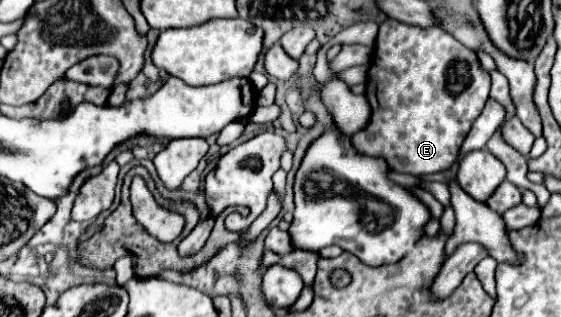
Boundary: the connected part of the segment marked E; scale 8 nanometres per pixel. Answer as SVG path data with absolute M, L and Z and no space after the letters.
M386 19L382 25L380 25L380 31L378 31L378 39L376 39L376 53L374 53L374 59L372 59L372 67L368 71L368 87L366 87L366 99L372 107L372 117L370 117L370 123L360 129L358 135L352 137L354 145L358 151L366 153L366 155L374 155L374 157L384 157L390 165L390 169L398 171L398 173L410 173L410 175L430 175L430 173L440 173L440 171L446 171L454 165L454 161L458 159L458 153L460 153L460 147L472 127L472 123L476 121L476 117L482 113L484 109L484 103L488 99L488 91L490 91L490 75L482 69L480 61L478 61L478 55L474 51L470 51L468 47L460 45L460 41L456 41L454 37L450 37L448 33L444 33L442 29L438 27L428 27L428 29L422 29L422 27L416 27L416 25L406 25L406 23L400 23L396 19Z

